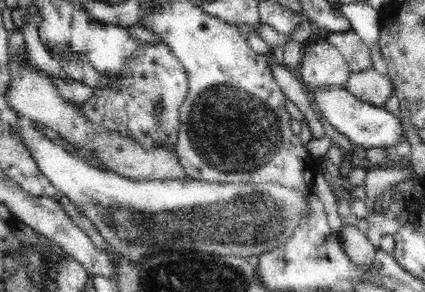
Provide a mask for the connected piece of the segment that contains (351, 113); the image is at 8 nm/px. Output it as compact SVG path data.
M325 87L323 91L313 93L315 98L315 109L320 112L321 117L334 127L339 133L346 135L356 147L363 147L365 150L371 147L389 147L394 145L403 135L401 121L385 109L376 107L369 103L360 101L352 93L341 87Z

